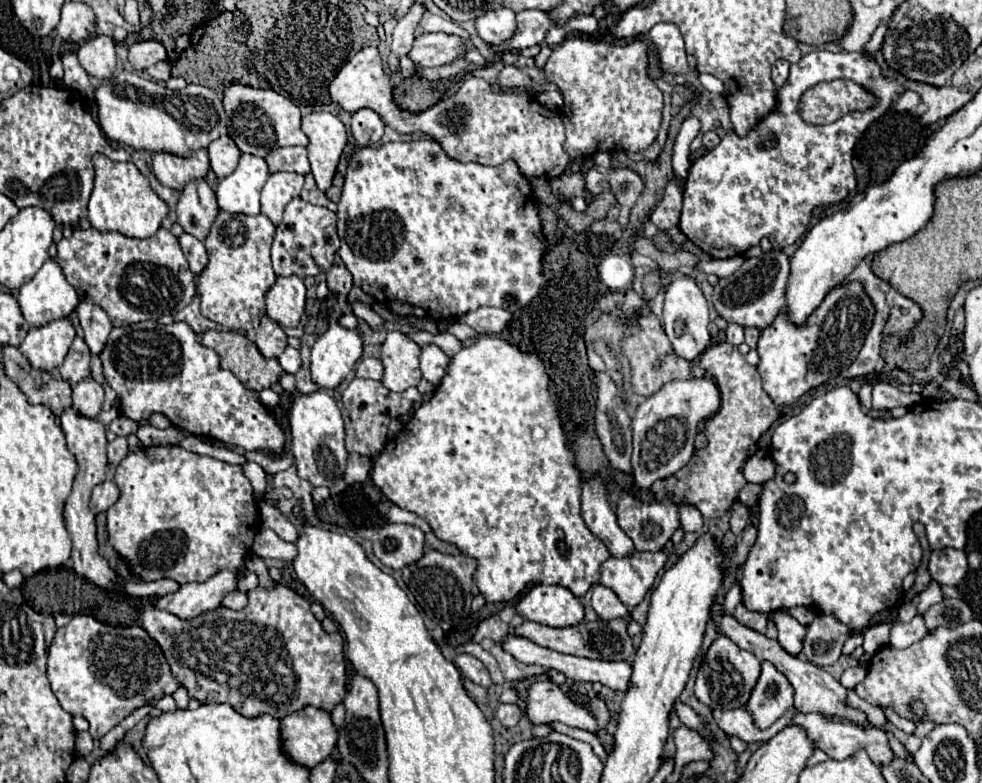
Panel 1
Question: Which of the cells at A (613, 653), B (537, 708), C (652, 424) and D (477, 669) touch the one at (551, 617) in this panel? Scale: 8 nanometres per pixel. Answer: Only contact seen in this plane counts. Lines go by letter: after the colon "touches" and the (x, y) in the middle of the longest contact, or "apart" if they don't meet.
A: touches (550, 625)
B: apart
C: apart
D: apart

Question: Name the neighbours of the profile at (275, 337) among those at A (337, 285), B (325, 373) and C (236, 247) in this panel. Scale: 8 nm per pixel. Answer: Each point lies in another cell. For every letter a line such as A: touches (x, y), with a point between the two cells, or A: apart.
A: apart
B: apart
C: touches (259, 323)

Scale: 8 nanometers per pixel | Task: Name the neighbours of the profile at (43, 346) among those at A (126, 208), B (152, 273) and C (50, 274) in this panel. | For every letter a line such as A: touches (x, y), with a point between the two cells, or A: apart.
A: apart
B: apart
C: touches (49, 322)

